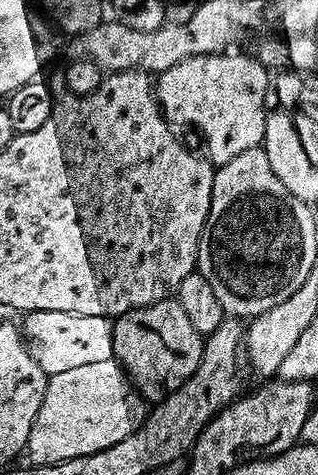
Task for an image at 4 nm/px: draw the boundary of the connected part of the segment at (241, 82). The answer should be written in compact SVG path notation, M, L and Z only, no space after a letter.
M223 51L209 53L203 57L189 57L184 63L176 63L176 67L168 67L168 71L157 74L156 96L162 107L162 115L171 126L191 125L202 136L206 144L205 156L215 166L228 163L236 159L249 149L259 148L263 144L265 135L266 110L268 108L268 94L272 89L272 77L268 75L267 66L258 60L257 56L245 57L238 51Z

